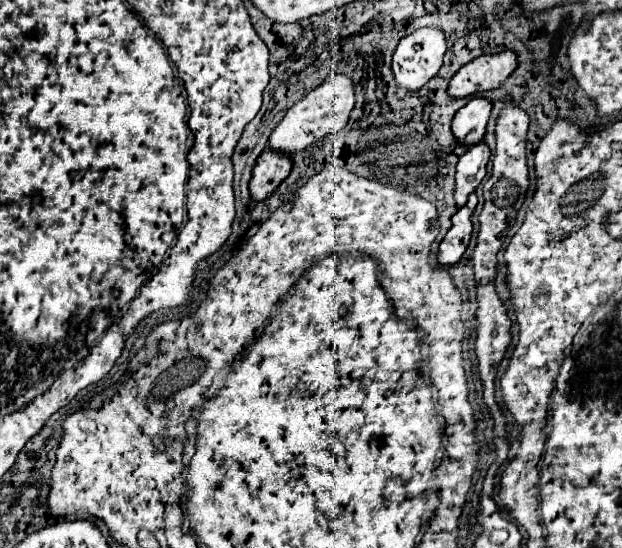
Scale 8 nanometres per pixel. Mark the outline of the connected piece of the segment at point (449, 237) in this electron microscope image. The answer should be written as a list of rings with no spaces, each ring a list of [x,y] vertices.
[[[471,194],[467,204],[463,208],[459,208],[455,214],[453,214],[453,226],[451,230],[445,234],[443,242],[439,244],[439,262],[445,264],[445,266],[453,266],[461,260],[461,256],[465,254],[467,246],[469,246],[469,240],[471,240],[471,214],[477,206],[477,196]]]

